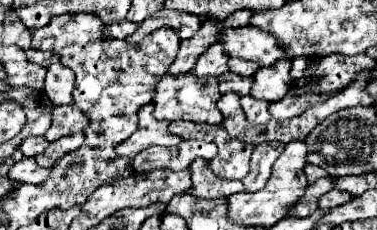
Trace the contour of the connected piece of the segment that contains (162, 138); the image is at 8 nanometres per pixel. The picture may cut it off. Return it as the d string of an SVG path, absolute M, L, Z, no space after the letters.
M152 103L140 107L140 111L138 111L138 117L140 117L138 129L126 141L122 141L116 147L118 155L134 159L140 151L144 151L144 149L148 149L152 145L172 147L172 145L178 145L182 141L178 135L172 135L168 131L168 121L156 121L152 111L154 111Z

